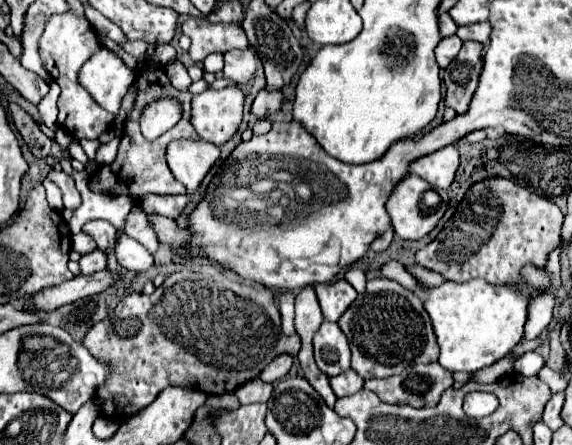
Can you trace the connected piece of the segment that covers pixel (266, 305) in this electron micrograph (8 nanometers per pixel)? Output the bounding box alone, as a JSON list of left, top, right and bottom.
[84,269,300,423]

